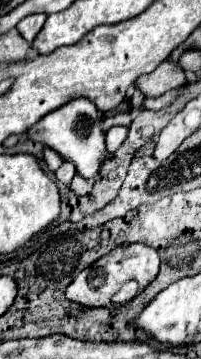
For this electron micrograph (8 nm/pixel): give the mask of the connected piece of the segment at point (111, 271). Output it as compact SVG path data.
M128 244L128 246L118 246L114 248L110 254L102 256L100 260L96 260L92 266L88 266L86 270L82 270L72 284L66 288L66 298L72 302L78 302L82 306L102 306L102 308L116 308L118 304L112 302L112 296L120 290L120 286L134 278L140 284L140 290L144 290L158 274L158 266L160 266L160 256L152 246L146 244Z

